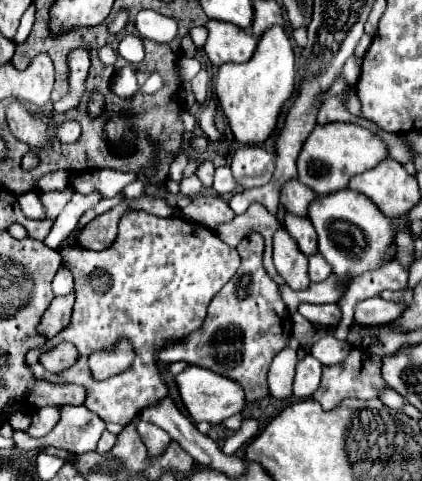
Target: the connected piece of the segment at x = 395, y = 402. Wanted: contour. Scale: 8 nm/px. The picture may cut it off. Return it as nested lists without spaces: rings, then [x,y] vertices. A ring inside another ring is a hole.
[[[387,390],[387,392],[383,392],[379,398],[381,398],[381,402],[383,402],[383,404],[387,404],[389,408],[393,408],[393,410],[403,410],[405,398],[403,398],[403,396],[399,396],[395,390]]]

